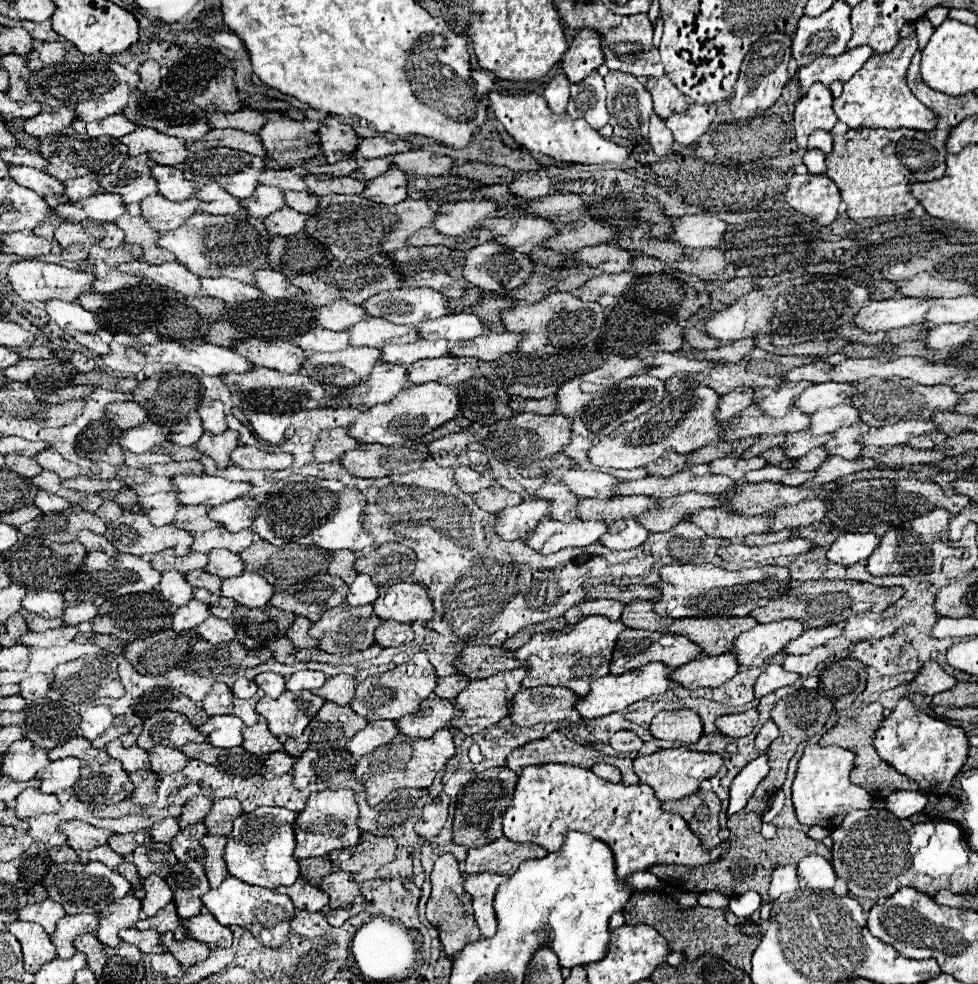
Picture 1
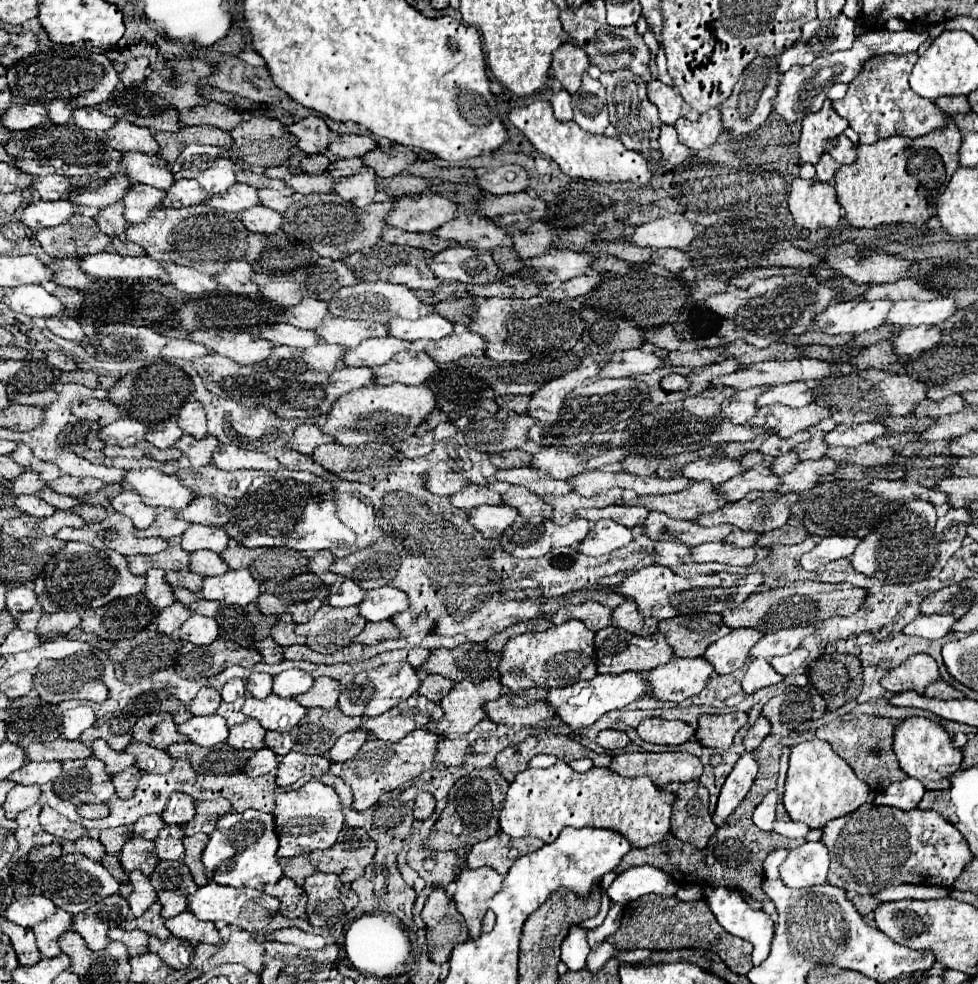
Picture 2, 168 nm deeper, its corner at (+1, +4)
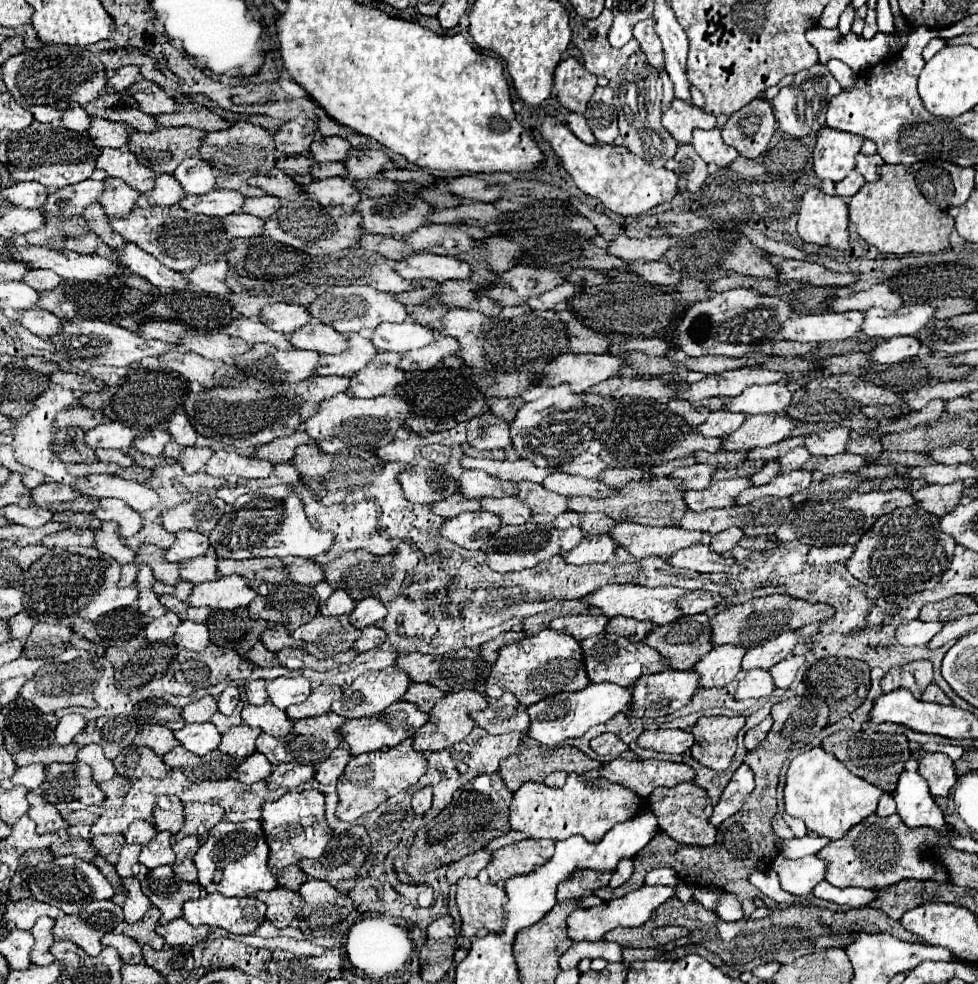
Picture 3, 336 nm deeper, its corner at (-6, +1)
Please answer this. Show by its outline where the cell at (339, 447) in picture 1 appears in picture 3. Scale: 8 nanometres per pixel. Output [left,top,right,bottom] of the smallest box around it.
[253,429,313,465]

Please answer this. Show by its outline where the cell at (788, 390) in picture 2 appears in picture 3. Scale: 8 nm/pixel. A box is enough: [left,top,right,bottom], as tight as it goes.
[723,383,791,415]

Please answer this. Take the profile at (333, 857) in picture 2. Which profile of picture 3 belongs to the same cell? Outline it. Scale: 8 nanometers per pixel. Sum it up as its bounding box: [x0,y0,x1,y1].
[299,825,371,893]

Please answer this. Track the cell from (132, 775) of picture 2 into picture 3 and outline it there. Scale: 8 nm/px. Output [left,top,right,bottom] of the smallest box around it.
[99,775,129,809]

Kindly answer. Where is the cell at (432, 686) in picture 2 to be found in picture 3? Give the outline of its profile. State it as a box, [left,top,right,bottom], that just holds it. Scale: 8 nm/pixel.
[403,683,445,713]

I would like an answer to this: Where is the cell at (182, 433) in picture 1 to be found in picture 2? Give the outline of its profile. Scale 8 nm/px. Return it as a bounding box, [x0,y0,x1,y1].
[146,420,184,448]

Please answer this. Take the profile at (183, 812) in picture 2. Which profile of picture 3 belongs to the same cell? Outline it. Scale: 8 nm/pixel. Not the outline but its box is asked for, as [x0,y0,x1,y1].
[153,797,183,835]

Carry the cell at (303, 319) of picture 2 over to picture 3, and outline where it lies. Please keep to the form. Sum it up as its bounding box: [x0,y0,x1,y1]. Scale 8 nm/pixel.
[259,303,311,333]

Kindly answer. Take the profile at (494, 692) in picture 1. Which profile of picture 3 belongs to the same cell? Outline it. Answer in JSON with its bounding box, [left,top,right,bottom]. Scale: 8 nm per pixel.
[413,691,487,751]

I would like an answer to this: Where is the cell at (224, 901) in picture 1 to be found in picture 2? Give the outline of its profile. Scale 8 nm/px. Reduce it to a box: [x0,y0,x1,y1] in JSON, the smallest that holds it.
[188,882,280,932]

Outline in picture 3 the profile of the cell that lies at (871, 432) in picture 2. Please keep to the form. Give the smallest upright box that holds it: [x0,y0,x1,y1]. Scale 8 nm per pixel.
[805,427,851,457]

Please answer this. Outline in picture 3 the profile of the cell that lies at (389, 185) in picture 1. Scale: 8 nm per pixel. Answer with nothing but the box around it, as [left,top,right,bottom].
[303,177,361,209]

